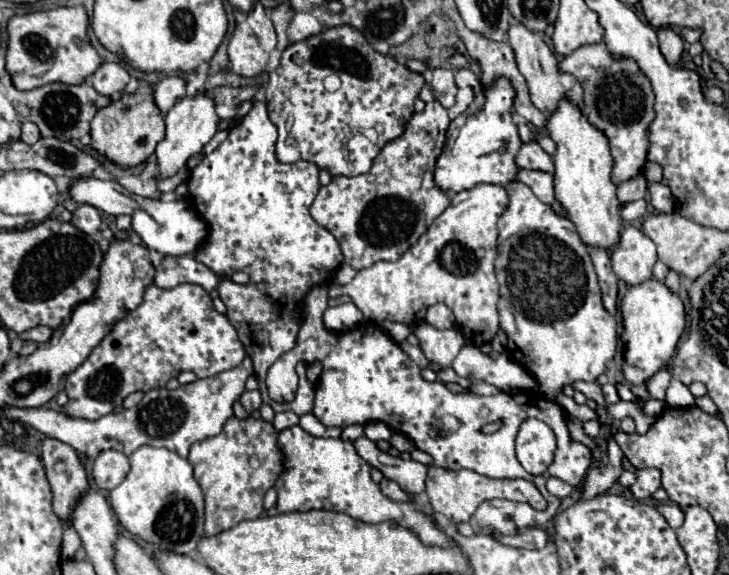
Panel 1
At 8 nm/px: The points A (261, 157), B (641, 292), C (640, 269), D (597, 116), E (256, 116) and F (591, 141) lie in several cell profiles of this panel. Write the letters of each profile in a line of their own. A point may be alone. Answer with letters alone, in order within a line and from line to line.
A E
B
C
D
F

